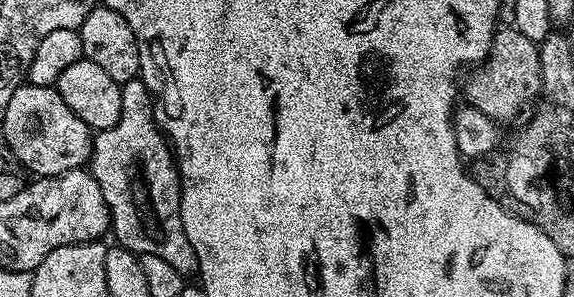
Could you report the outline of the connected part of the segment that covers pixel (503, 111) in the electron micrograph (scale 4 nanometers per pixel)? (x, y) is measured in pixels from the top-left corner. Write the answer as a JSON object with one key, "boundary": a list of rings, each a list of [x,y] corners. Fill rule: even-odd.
{"boundary":[[[512,25],[498,26],[493,33],[489,56],[473,73],[463,83],[464,102],[479,109],[479,113],[487,113],[487,117],[494,119],[499,125],[513,123],[516,119],[524,120],[534,110],[533,102],[542,94],[538,44],[531,41],[531,37],[523,37],[523,33],[519,33]]]}

